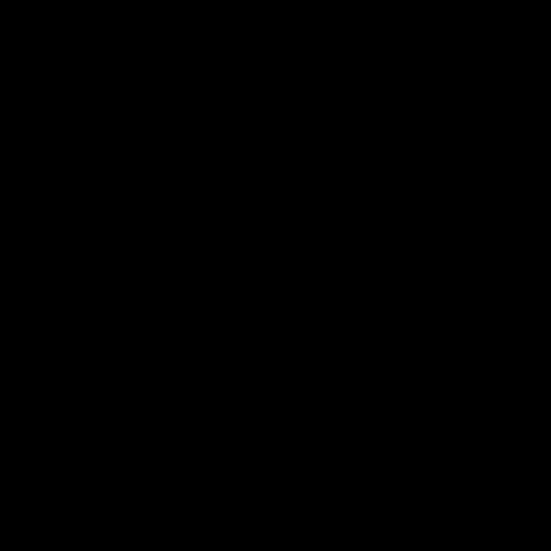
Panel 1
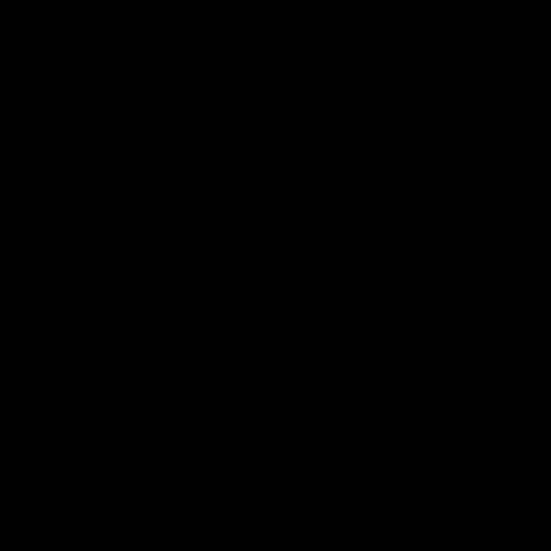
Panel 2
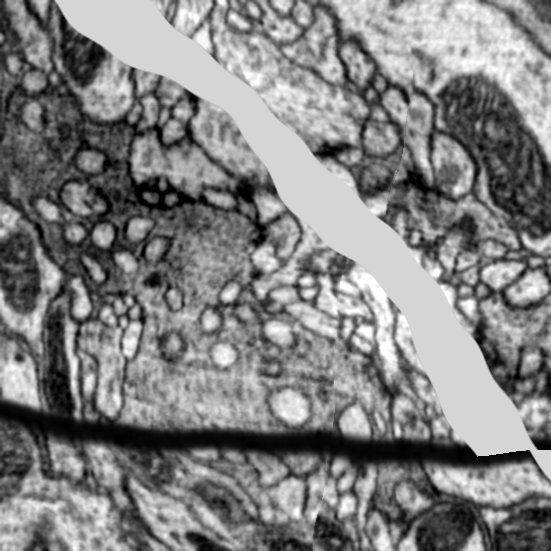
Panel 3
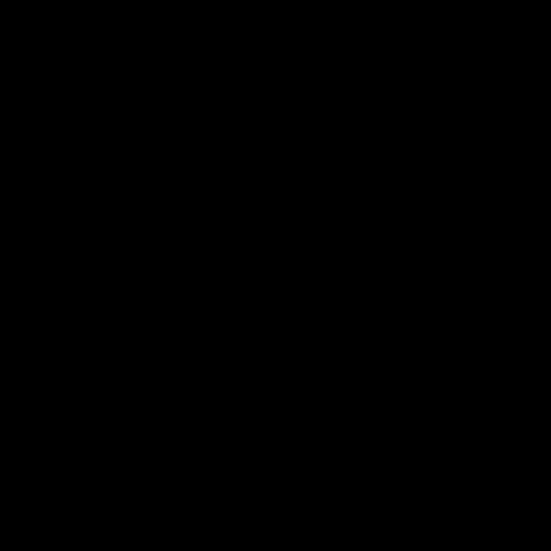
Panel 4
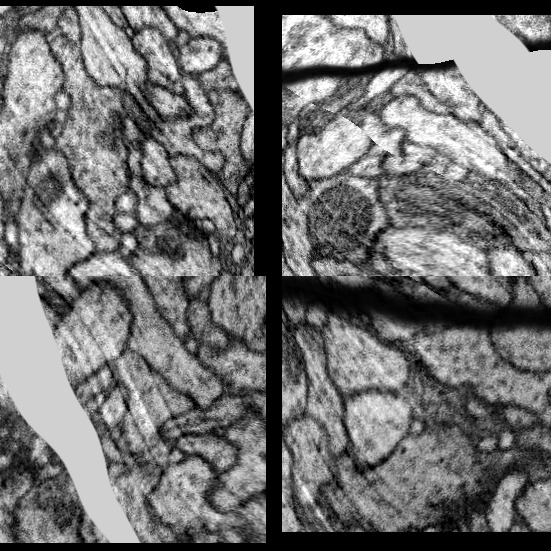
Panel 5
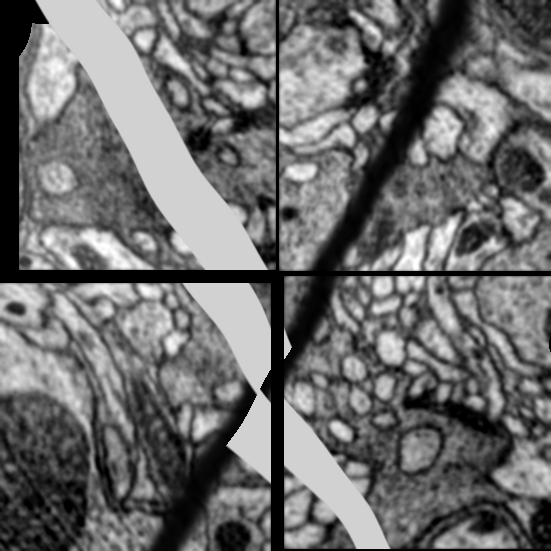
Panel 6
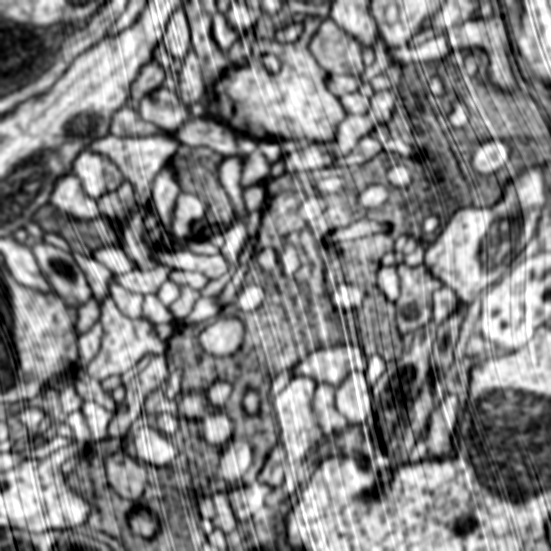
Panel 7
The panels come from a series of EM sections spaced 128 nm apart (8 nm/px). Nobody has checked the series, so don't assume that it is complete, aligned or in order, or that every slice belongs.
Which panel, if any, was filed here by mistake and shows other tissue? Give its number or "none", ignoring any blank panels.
5

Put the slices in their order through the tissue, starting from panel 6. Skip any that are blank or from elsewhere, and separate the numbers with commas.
6, 7, 3

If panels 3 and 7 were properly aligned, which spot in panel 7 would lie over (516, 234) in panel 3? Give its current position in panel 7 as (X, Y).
(32, 222)

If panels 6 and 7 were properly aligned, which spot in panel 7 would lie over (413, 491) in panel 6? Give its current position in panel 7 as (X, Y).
(134, 523)

